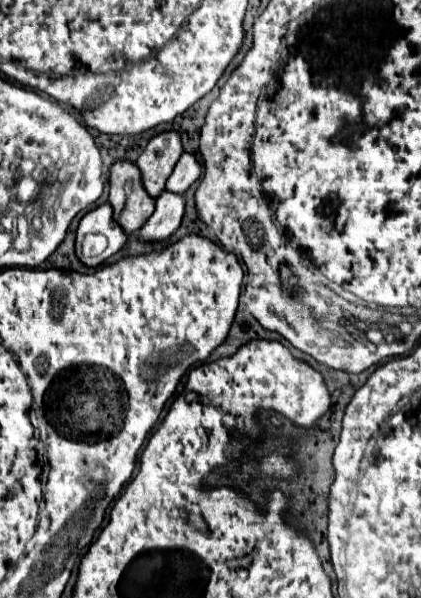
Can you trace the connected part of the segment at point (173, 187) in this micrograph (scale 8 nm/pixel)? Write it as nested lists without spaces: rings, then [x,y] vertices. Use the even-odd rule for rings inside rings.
[[[184,153],[176,163],[172,175],[168,177],[166,189],[170,193],[180,193],[180,195],[186,193],[186,189],[200,177],[200,171],[202,171],[202,165],[196,161],[196,157],[190,153]]]

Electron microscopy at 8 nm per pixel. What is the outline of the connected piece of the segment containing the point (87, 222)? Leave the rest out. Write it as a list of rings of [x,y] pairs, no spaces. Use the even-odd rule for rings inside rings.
[[[104,203],[104,205],[88,211],[80,219],[80,225],[78,225],[78,231],[76,231],[76,257],[86,267],[98,267],[108,257],[118,253],[126,245],[126,241],[128,241],[126,233],[122,233],[122,227],[112,219],[112,207],[108,203]],[[88,233],[102,233],[102,235],[108,237],[108,247],[104,249],[104,253],[100,253],[96,257],[84,257],[82,255],[82,239]]]

